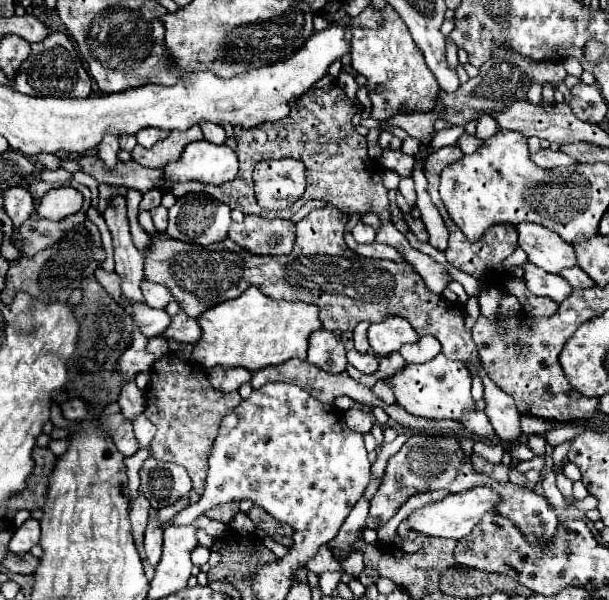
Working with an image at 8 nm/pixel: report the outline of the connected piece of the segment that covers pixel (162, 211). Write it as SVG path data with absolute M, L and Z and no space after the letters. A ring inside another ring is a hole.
M156 206L154 210L150 210L152 214L152 220L154 220L154 226L158 232L166 232L166 226L168 226L168 210L164 206Z

